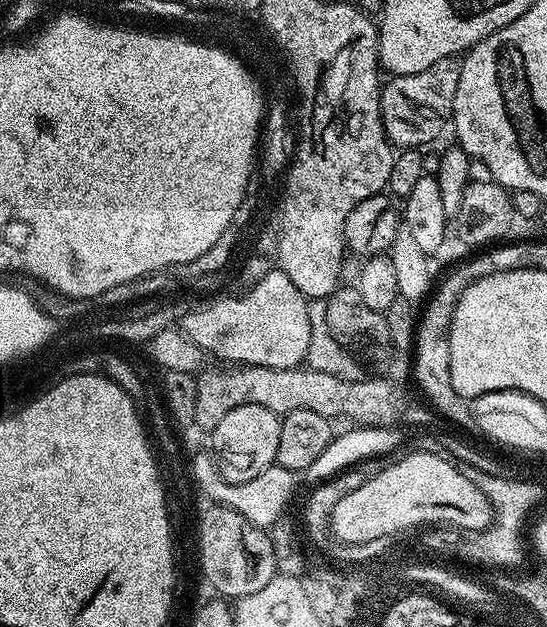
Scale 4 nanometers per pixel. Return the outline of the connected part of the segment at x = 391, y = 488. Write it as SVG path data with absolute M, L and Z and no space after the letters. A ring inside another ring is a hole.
M408 452L403 460L395 459L388 470L363 481L356 490L340 499L330 516L330 531L335 540L348 544L372 542L396 534L401 526L415 523L420 514L424 514L427 521L443 520L443 525L467 533L485 533L491 527L494 507L471 480L464 478L461 467L453 468L445 455Z

